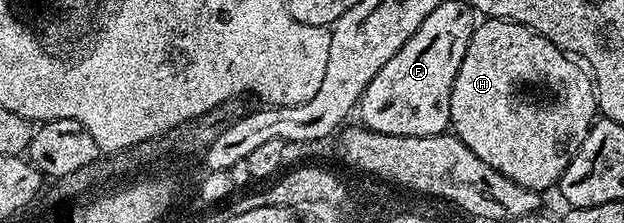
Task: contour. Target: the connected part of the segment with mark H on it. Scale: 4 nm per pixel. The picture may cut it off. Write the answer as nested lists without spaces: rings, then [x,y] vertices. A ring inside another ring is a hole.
[[[482,20],[473,30],[467,55],[463,55],[463,63],[455,75],[449,112],[452,132],[467,143],[483,163],[495,167],[495,171],[507,175],[507,179],[522,189],[546,191],[552,185],[554,188],[583,139],[587,139],[599,113],[590,74],[572,60],[576,61],[566,50],[517,21]]]

